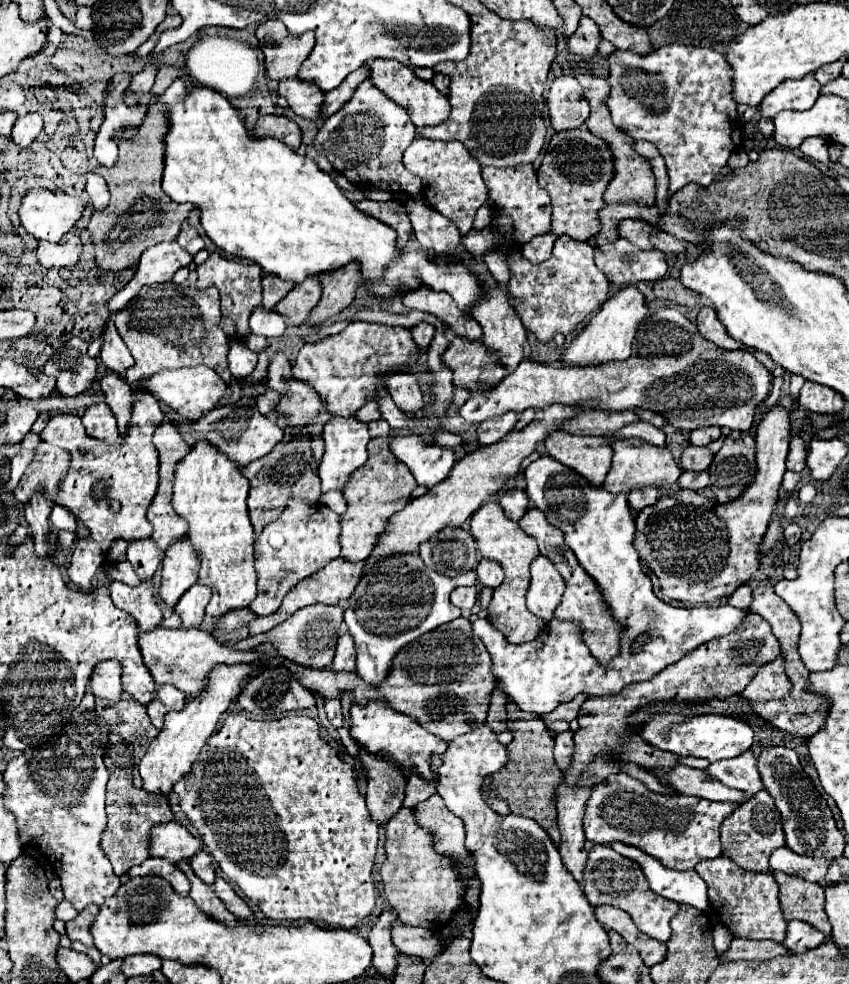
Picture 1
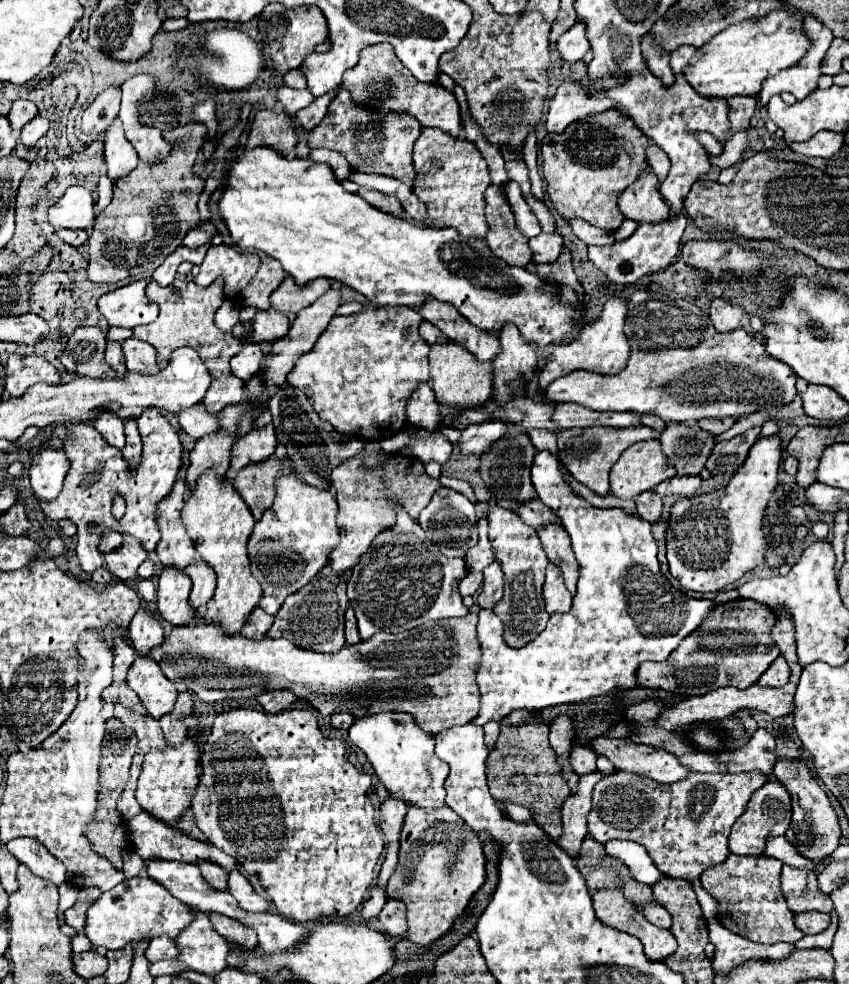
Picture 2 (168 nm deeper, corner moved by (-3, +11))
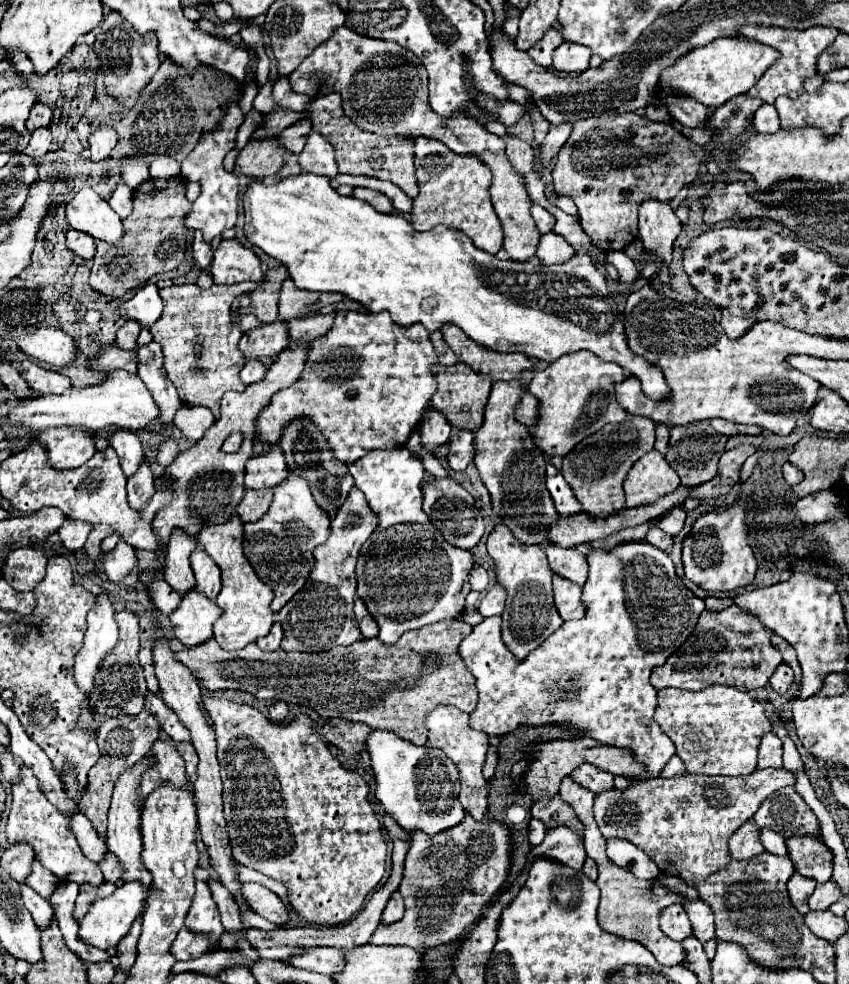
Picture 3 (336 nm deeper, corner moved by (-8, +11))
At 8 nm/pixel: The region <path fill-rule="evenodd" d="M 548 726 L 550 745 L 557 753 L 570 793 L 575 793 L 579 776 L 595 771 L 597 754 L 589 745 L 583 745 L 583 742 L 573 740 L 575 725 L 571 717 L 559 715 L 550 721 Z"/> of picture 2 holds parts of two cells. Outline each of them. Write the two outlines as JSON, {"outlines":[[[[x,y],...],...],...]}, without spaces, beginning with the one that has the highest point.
{"outlines":[[[[559,715],[550,721],[548,726],[550,728],[550,745],[553,747],[555,753],[557,753],[558,761],[561,763],[562,773],[569,785],[570,793],[575,793],[579,782],[579,776],[571,770],[568,761],[571,744],[574,742],[573,737],[575,735],[573,720],[567,715]]],[[[574,741],[571,744],[571,751],[568,757],[571,770],[577,776],[584,776],[586,773],[595,771],[596,752],[589,745],[583,745],[583,742]]]]}

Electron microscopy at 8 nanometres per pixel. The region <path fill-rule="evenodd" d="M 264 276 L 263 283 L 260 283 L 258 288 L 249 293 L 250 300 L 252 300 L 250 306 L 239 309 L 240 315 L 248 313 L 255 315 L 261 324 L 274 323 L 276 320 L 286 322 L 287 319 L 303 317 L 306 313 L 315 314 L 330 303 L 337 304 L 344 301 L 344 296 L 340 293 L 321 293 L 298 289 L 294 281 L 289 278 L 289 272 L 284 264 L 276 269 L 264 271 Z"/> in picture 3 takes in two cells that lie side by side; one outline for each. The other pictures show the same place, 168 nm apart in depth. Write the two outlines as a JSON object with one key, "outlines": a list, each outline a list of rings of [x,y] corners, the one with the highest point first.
{"outlines":[[[[281,264],[279,267],[276,267],[276,269],[272,268],[264,271],[264,276],[263,283],[260,283],[258,288],[249,293],[250,300],[252,300],[250,306],[245,309],[240,308],[239,313],[240,315],[247,315],[248,313],[255,315],[258,317],[257,319],[261,321],[261,324],[268,324],[279,320],[279,294],[282,284],[286,278],[289,278],[289,272],[287,267],[284,264]]],[[[286,278],[279,294],[279,320],[303,317],[306,313],[316,313],[320,309],[344,301],[340,293],[321,293],[298,289],[291,278]]]]}

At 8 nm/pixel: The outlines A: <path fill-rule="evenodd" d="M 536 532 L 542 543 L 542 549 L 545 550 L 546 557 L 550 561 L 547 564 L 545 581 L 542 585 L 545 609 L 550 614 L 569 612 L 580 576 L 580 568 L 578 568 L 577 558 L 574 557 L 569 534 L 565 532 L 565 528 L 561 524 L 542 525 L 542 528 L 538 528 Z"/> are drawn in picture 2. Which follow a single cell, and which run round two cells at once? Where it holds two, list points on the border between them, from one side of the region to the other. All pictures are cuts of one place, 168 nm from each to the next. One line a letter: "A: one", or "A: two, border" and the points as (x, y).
A: two, border (550, 562), (553, 562), (560, 569), (564, 585), (573, 594)

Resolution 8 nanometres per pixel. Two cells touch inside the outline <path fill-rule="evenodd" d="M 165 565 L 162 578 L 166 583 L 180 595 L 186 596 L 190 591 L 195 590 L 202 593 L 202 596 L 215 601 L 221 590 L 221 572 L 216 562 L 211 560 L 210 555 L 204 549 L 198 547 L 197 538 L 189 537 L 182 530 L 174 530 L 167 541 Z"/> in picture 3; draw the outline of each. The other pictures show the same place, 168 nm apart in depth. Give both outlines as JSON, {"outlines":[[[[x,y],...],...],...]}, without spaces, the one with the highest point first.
{"outlines":[[[[174,530],[167,541],[162,578],[180,595],[195,590],[195,576],[191,569],[191,553],[198,548],[197,538],[189,537],[182,530]]],[[[198,547],[191,553],[190,565],[195,576],[195,591],[215,601],[221,590],[221,572],[217,563]]]]}

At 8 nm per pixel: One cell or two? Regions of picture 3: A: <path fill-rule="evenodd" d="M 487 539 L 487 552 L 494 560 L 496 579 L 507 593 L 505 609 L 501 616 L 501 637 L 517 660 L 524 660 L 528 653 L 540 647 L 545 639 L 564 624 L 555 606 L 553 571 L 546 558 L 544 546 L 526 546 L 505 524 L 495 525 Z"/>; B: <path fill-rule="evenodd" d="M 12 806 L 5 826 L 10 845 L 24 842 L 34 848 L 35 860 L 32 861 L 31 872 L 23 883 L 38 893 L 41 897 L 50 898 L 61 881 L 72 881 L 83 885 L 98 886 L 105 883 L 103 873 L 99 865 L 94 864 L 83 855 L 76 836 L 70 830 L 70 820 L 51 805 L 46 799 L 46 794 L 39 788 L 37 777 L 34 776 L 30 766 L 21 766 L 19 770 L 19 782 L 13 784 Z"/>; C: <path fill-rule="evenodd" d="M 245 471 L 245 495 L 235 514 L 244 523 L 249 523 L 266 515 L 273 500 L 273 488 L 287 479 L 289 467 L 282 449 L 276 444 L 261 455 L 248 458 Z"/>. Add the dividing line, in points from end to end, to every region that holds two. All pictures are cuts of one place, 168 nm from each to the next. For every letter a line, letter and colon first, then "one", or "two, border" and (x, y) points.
A: one
B: two, border (35, 860), (48, 870), (61, 880)
C: two, border (272, 489), (258, 490), (245, 490)

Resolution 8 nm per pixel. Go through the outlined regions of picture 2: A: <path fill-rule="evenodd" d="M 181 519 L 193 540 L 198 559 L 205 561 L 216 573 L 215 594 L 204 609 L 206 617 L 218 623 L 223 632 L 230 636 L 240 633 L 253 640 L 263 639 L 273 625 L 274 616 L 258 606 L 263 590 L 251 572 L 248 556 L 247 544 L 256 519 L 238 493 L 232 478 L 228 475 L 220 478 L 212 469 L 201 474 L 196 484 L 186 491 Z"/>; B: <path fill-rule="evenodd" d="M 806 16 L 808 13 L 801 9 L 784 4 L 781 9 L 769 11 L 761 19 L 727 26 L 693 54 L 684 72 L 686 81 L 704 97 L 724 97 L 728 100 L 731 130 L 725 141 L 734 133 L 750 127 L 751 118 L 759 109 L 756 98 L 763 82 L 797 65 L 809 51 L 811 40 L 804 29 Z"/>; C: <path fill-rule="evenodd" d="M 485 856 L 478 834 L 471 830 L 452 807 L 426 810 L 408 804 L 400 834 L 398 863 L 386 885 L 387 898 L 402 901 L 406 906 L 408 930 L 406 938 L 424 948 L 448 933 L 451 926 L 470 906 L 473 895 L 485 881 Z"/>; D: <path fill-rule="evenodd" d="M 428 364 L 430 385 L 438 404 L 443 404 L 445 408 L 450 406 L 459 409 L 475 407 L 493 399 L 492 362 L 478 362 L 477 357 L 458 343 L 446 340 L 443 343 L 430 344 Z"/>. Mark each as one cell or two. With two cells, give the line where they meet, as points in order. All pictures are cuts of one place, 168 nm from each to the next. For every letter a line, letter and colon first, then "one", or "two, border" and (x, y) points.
A: two, border (257, 605), (247, 616), (239, 632)
B: two, border (755, 98), (747, 95), (736, 95), (731, 96), (728, 100)
C: one
D: one

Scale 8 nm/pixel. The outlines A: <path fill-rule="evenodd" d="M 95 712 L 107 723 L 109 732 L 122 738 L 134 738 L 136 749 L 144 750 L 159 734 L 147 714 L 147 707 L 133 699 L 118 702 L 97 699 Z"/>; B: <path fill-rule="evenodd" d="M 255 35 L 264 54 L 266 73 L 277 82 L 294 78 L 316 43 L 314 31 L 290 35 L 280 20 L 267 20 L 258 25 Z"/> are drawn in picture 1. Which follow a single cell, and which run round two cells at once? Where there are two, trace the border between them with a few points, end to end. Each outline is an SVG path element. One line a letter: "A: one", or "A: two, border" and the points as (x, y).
A: one
B: one

